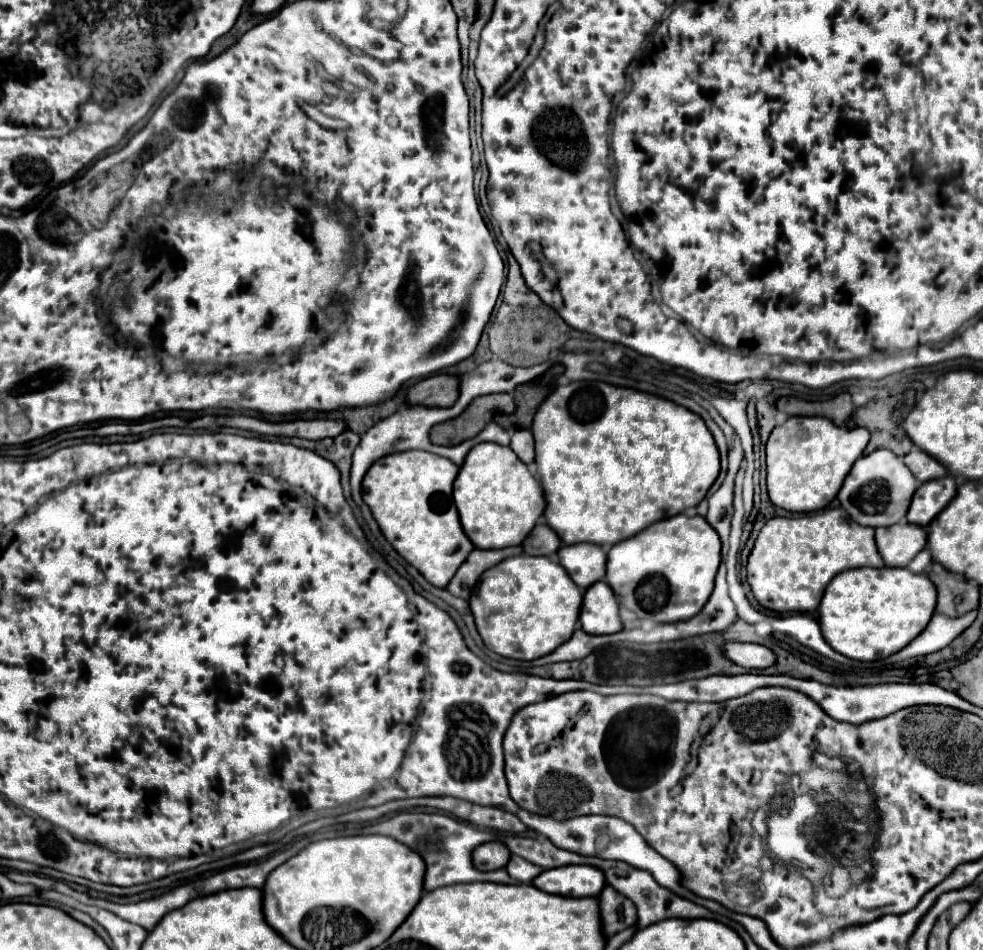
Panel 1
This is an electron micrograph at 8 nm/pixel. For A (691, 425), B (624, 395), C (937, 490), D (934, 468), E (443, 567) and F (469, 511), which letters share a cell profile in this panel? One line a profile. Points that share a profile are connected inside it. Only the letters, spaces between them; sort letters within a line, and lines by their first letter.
A B
C
D
E
F

